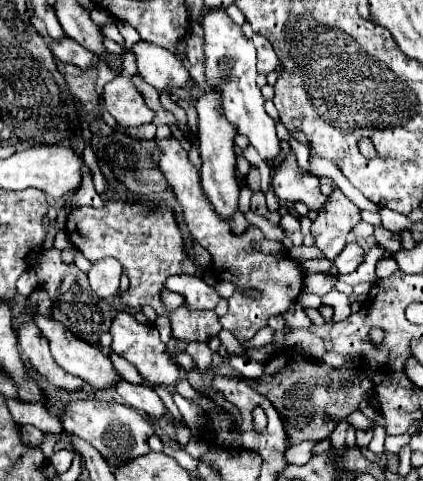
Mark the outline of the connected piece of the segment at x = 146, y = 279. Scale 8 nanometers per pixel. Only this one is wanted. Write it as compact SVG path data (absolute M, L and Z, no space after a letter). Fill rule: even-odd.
M107 200L99 210L93 206L71 210L65 229L71 242L85 254L89 262L97 262L107 256L113 256L121 262L130 284L128 290L119 296L124 304L132 308L149 304L157 314L163 314L165 308L159 302L159 290L165 280L173 274L195 272L195 264L185 254L175 218L167 208L151 210L145 206L123 204L119 200Z

